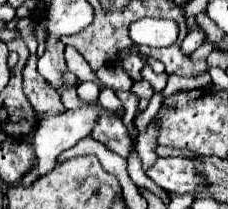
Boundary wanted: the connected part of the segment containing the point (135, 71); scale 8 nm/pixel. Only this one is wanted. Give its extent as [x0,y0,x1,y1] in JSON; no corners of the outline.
[122,55,144,81]

